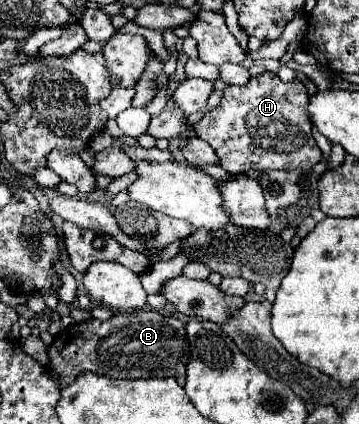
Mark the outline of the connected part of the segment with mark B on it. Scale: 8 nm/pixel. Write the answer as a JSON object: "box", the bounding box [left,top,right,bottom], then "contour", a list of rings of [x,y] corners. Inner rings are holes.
{"box":[48,310,190,386],"contour":[[[132,310],[118,312],[108,322],[88,320],[68,326],[54,338],[48,354],[50,366],[58,372],[62,384],[72,384],[82,372],[94,372],[120,380],[172,376],[180,386],[184,386],[190,346],[184,322],[180,318],[172,314],[160,314],[156,310]]]}

